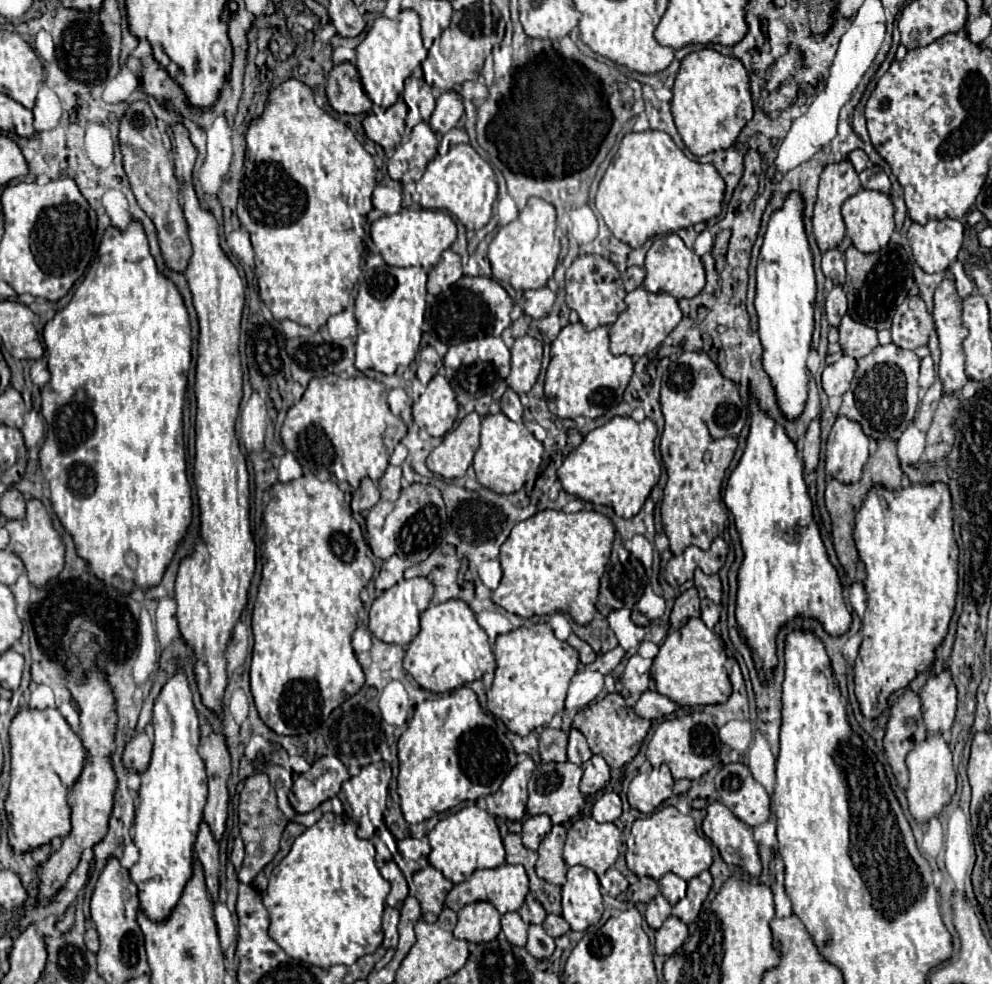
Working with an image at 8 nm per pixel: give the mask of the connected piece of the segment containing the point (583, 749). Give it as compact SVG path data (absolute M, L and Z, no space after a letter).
M572 728L570 730L570 740L568 740L568 760L572 764L582 766L586 760L590 760L590 756L592 756L592 752L586 744L586 738L576 728Z

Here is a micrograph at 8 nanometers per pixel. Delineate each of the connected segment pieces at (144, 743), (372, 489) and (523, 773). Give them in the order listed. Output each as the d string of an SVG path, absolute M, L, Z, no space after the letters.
M138 734L134 736L122 754L122 764L126 768L126 772L146 772L148 764L150 764L150 756L152 756L152 742L148 740L146 734Z
M366 478L366 480L362 480L360 488L352 492L352 510L364 514L364 512L368 512L378 500L380 500L380 492L378 492L376 484L374 484L370 478Z
M524 756L516 768L512 768L510 776L502 782L502 788L496 794L490 794L486 798L488 812L498 818L506 820L522 820L526 814L526 782L530 780L530 772L536 768L530 756Z

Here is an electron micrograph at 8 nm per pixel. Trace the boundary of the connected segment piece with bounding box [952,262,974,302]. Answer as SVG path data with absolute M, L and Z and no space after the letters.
M954 262L952 270L954 270L954 280L956 280L956 294L958 294L958 300L962 302L966 296L972 294L974 282L966 276L966 272L964 272L964 268L962 268L960 262Z

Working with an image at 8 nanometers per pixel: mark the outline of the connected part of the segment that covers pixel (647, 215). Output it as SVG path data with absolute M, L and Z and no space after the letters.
M630 132L622 138L612 164L600 180L596 208L610 232L624 244L640 248L648 238L708 222L722 210L726 184L712 164L690 160L666 132Z

